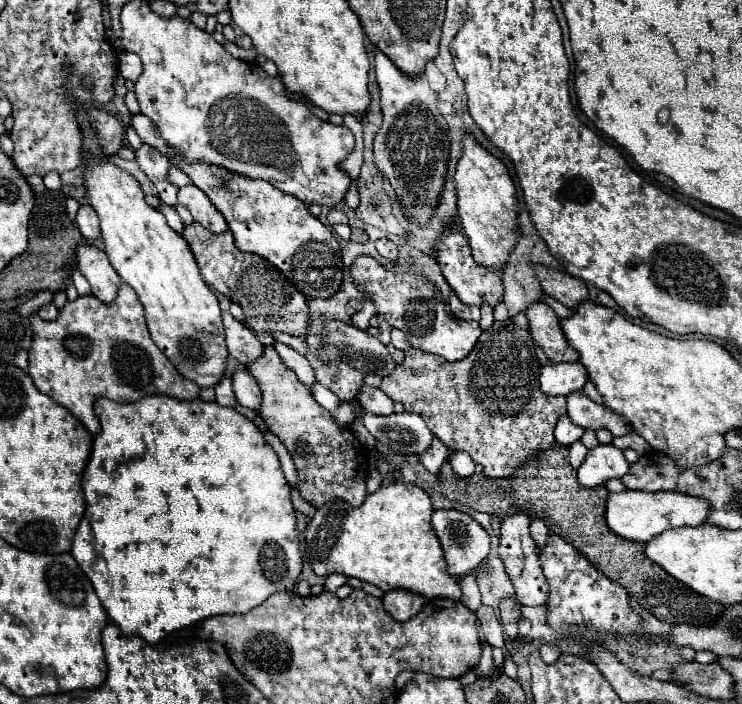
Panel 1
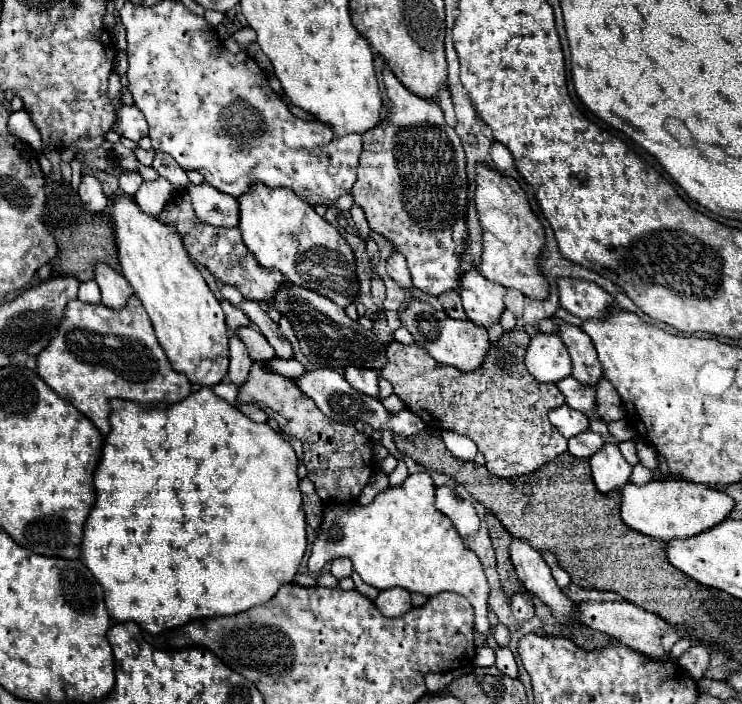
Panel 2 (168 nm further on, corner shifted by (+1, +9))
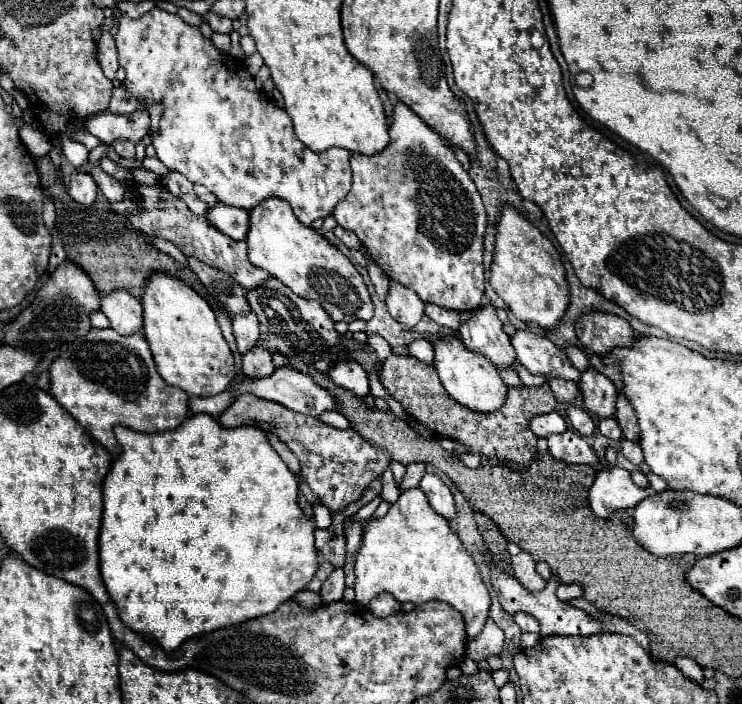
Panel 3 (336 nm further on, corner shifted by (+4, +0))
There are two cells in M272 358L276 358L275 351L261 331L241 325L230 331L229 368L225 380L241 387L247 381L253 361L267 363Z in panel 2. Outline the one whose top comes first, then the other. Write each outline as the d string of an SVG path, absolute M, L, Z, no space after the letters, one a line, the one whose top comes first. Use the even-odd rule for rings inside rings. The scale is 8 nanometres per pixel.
M241 325L234 329L234 333L243 341L252 360L267 363L272 358L276 358L273 347L261 331L254 330L249 325Z
M230 331L229 368L225 380L232 382L237 387L243 386L247 381L253 361L240 337L234 331Z

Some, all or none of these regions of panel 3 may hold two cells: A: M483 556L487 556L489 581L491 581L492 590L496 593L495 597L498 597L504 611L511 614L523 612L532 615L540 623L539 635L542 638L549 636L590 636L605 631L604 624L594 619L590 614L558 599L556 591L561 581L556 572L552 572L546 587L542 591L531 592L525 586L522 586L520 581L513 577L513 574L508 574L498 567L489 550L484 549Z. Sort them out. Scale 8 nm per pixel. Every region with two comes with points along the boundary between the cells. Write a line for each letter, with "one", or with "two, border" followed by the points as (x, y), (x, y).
A: one

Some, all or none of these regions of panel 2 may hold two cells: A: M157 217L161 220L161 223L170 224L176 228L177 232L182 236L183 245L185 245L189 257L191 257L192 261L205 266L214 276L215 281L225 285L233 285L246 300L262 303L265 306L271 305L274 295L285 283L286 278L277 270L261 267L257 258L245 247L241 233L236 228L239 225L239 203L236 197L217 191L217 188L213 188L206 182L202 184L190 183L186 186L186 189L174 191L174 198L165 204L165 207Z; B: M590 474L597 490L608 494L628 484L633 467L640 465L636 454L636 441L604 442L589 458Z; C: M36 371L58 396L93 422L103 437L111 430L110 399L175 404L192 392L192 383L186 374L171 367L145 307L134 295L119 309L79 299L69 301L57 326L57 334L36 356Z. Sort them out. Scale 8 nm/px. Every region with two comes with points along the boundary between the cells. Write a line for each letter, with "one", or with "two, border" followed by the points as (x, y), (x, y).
A: two, border (186, 189), (197, 218), (210, 225), (235, 227)
B: two, border (618, 443), (620, 453), (633, 466)
C: one

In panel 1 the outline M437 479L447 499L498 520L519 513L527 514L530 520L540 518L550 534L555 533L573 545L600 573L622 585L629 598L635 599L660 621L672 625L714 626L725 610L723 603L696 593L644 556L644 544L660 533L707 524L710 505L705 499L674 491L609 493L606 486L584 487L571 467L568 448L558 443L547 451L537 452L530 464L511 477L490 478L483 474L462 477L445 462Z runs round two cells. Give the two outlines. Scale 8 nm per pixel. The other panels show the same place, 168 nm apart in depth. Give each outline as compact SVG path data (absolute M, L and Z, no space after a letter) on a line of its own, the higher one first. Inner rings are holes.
M555 443L547 451L537 452L537 456L531 460L530 464L518 469L514 476L507 478L490 478L483 474L472 474L468 477L458 476L454 473L451 465L445 462L437 473L437 479L440 484L442 494L451 501L457 501L467 505L475 511L481 511L484 514L504 520L505 517L513 514L527 514L530 520L540 518L544 521L550 534L555 533L562 537L562 540L573 545L575 549L582 553L594 567L608 577L611 581L622 585L629 598L635 599L644 609L650 611L654 617L667 623L681 624L686 623L692 626L714 626L719 622L719 618L725 610L723 603L711 601L710 598L690 589L681 581L669 575L665 569L649 561L644 556L644 544L636 541L630 541L619 537L614 531L610 530L606 521L606 507L609 496L606 486L587 488L579 484L577 472L571 467L568 459L568 448L564 445Z
M627 490L609 493L606 521L611 531L619 537L643 544L669 529L697 528L707 524L710 505L705 499L674 491L646 492Z

